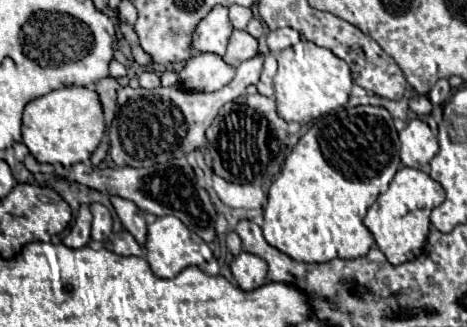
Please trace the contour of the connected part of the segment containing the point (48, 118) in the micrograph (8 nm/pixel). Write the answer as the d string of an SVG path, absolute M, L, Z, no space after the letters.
M71 86L71 88L53 90L33 102L29 102L23 112L23 144L29 148L31 156L37 162L63 164L63 166L73 166L77 162L87 164L91 154L99 146L103 134L105 134L105 122L103 122L103 110L99 106L99 98L93 90L87 90L87 88Z

